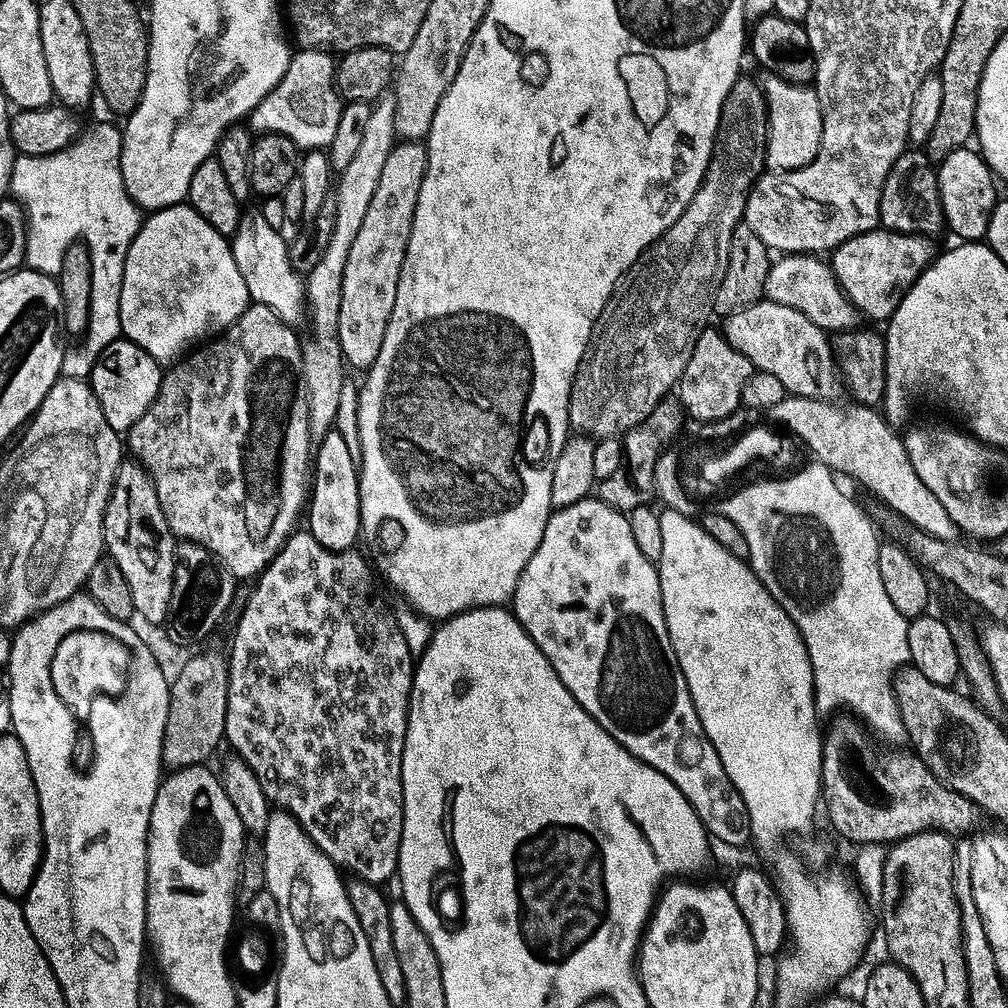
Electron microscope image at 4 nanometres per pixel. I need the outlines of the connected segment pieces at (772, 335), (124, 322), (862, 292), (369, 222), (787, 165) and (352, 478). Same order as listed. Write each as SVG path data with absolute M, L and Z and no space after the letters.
M761 302L727 317L722 331L738 354L750 358L757 372L774 374L786 386L789 397L836 402L845 394L846 385L833 355L833 341L806 314L790 306Z
M177 206L162 208L143 221L143 228L126 258L121 294L121 330L126 339L146 350L150 358L162 366L179 364L197 346L227 332L238 322L238 318L242 318L242 314L246 314L252 303L250 290L246 290L246 281L238 270L238 262L234 262L229 237L218 234L218 230L214 230L202 214L190 206Z
M887 230L867 232L831 253L830 267L848 295L848 301L860 311L861 317L887 322L908 291L937 259L938 251L932 244L935 243L927 236L907 236Z
M397 143L390 158L386 158L386 167L382 169L382 179L378 182L374 202L370 202L370 211L362 222L362 230L358 230L358 239L350 250L350 258L346 258L346 274L342 278L342 310L338 318L340 349L345 365L349 369L357 368L360 374L367 373L374 362L378 362L378 354L382 354L382 342L386 342L386 326L390 326L394 302L398 302L398 282L402 278L414 230L414 214L418 210L418 194L422 194L422 182L426 178L427 169L428 149L423 143Z
M773 74L762 84L762 96L766 101L768 117L768 155L766 164L769 169L782 172L802 170L818 158L822 142L822 106L815 91L803 84L793 84L779 74Z
M333 430L326 434L326 438L319 441L318 447L314 452L314 475L310 480L310 503L306 508L306 520L308 516L307 531L312 533L314 538L318 538L318 542L322 542L322 546L326 546L326 550L334 550L335 552L350 552L357 547L356 543L362 540L362 498L360 497L360 465L358 463L357 453L354 451L354 444L347 440L340 433L340 430Z

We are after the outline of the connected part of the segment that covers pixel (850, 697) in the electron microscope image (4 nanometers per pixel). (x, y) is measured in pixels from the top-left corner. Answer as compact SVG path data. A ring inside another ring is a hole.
M812 462L809 468L803 468L801 467L799 471L787 478L769 478L770 480L764 480L761 484L752 484L749 488L734 493L725 502L722 515L734 522L738 529L742 530L742 534L746 536L747 545L750 546L749 561L752 569L755 570L759 580L764 583L769 594L783 606L788 617L795 622L796 628L806 642L806 648L810 654L812 669L814 670L817 713L832 712L831 714L836 714L841 710L847 710L859 717L875 735L877 732L882 739L901 739L903 741L907 737L908 731L900 717L900 703L896 697L896 677L900 675L905 666L912 664L910 638L908 637L910 621L902 614L898 614L894 602L890 602L890 597L886 595L886 585L882 583L882 570L878 570L881 537L876 537L876 528L872 525L871 518L836 485L835 479L837 477L831 468L819 462Z

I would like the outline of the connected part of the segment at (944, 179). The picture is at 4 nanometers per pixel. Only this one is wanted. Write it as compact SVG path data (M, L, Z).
M971 147L960 148L950 154L945 161L938 165L940 177L939 207L944 210L944 222L947 231L953 232L960 242L980 242L987 237L990 230L990 218L998 203L996 196L997 177L987 160L979 151Z

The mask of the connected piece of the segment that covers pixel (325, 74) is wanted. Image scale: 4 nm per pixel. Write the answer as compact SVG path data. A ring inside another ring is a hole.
M323 49L297 51L290 69L270 95L250 117L250 128L256 134L285 136L301 150L328 150L340 125L345 103L336 83L337 61Z

